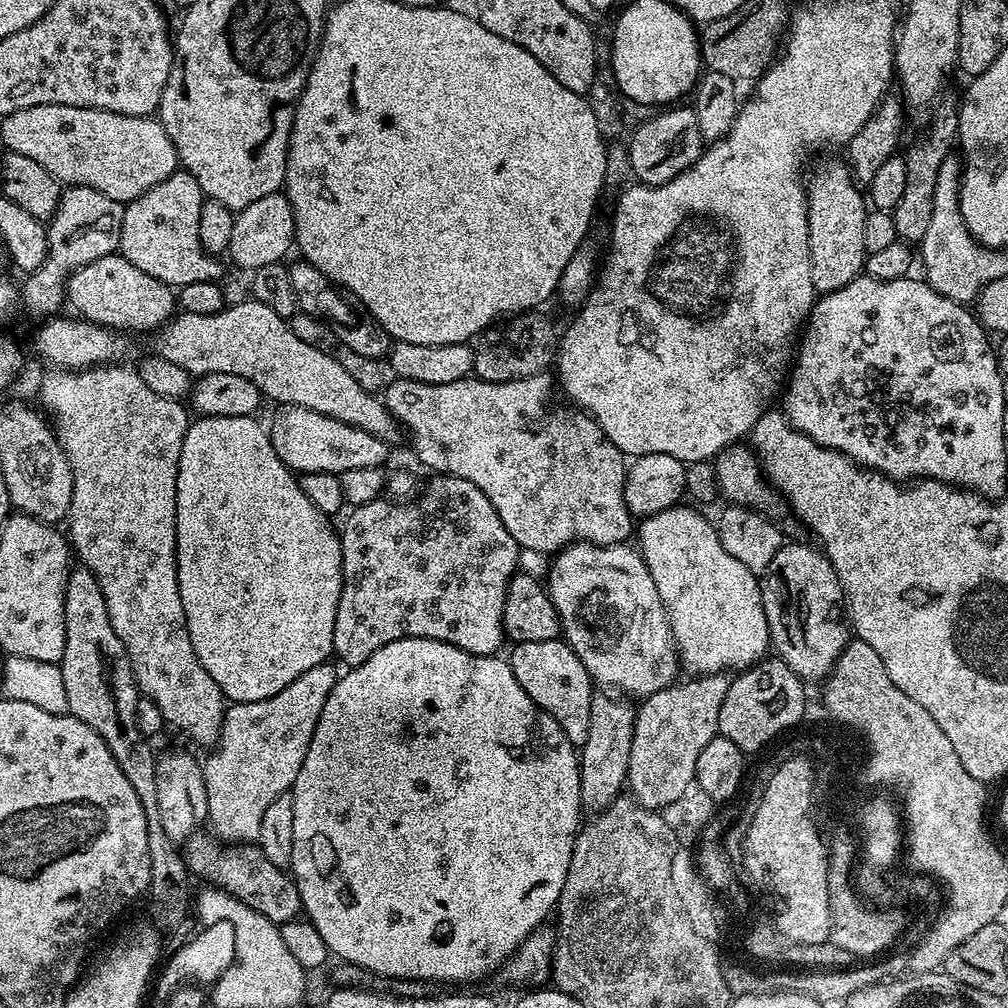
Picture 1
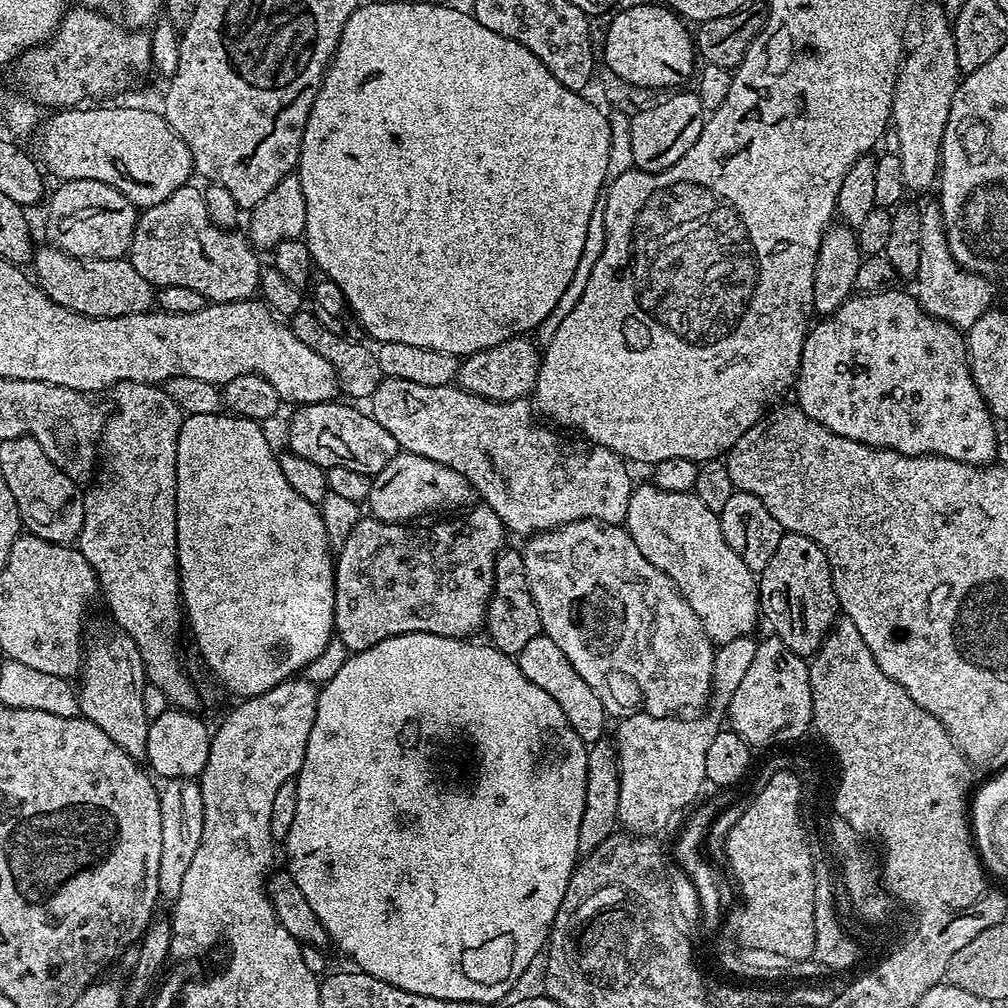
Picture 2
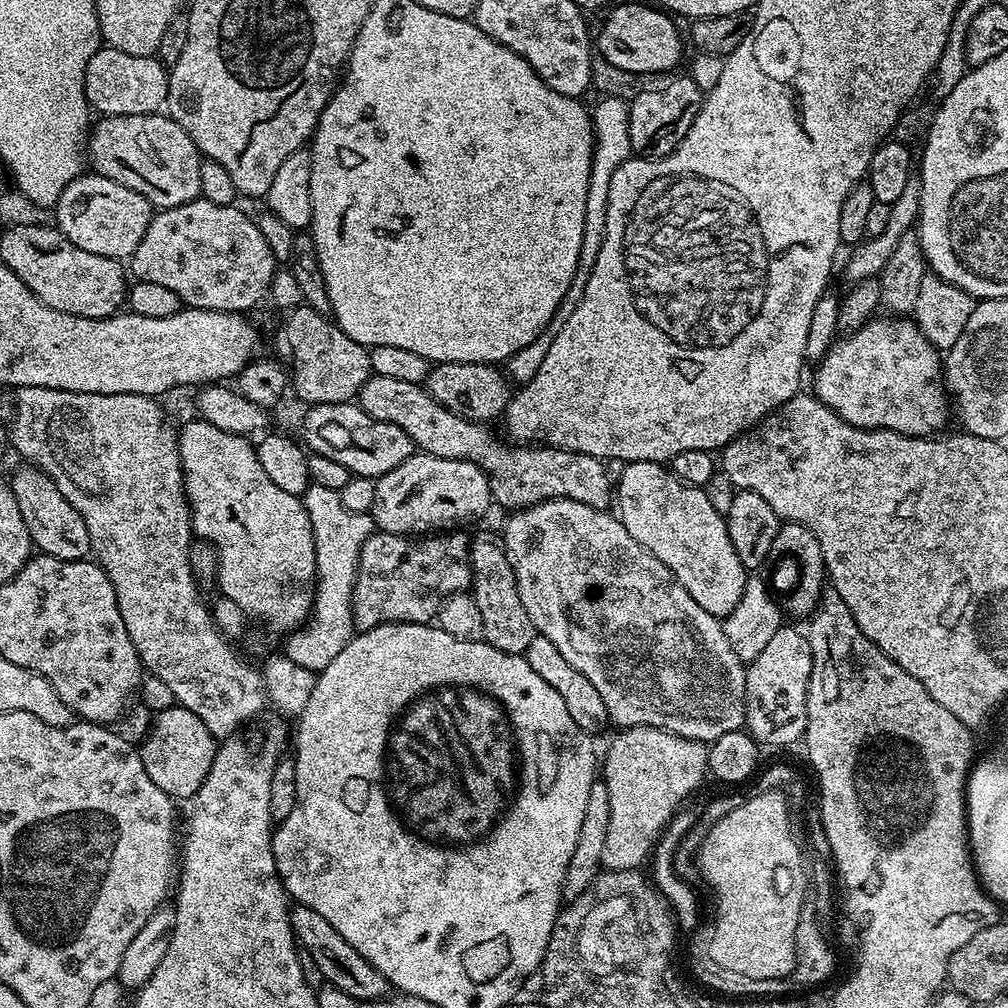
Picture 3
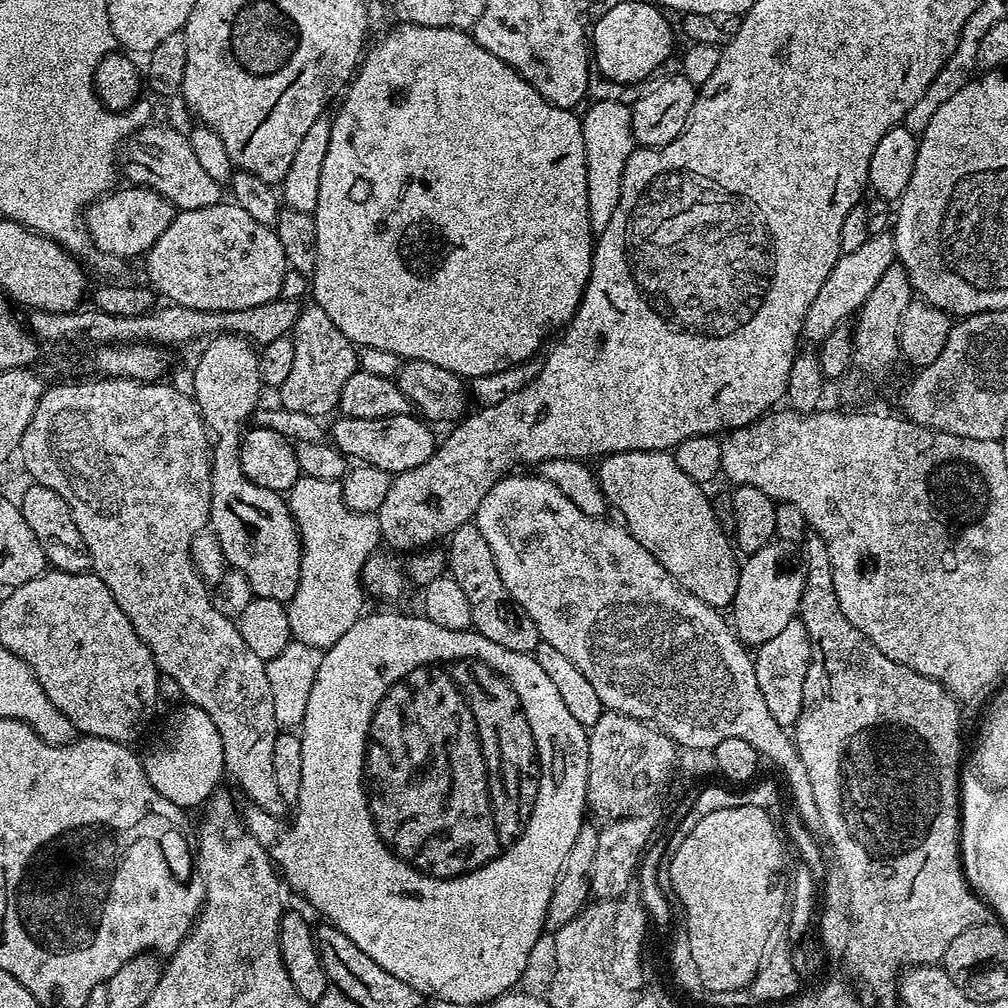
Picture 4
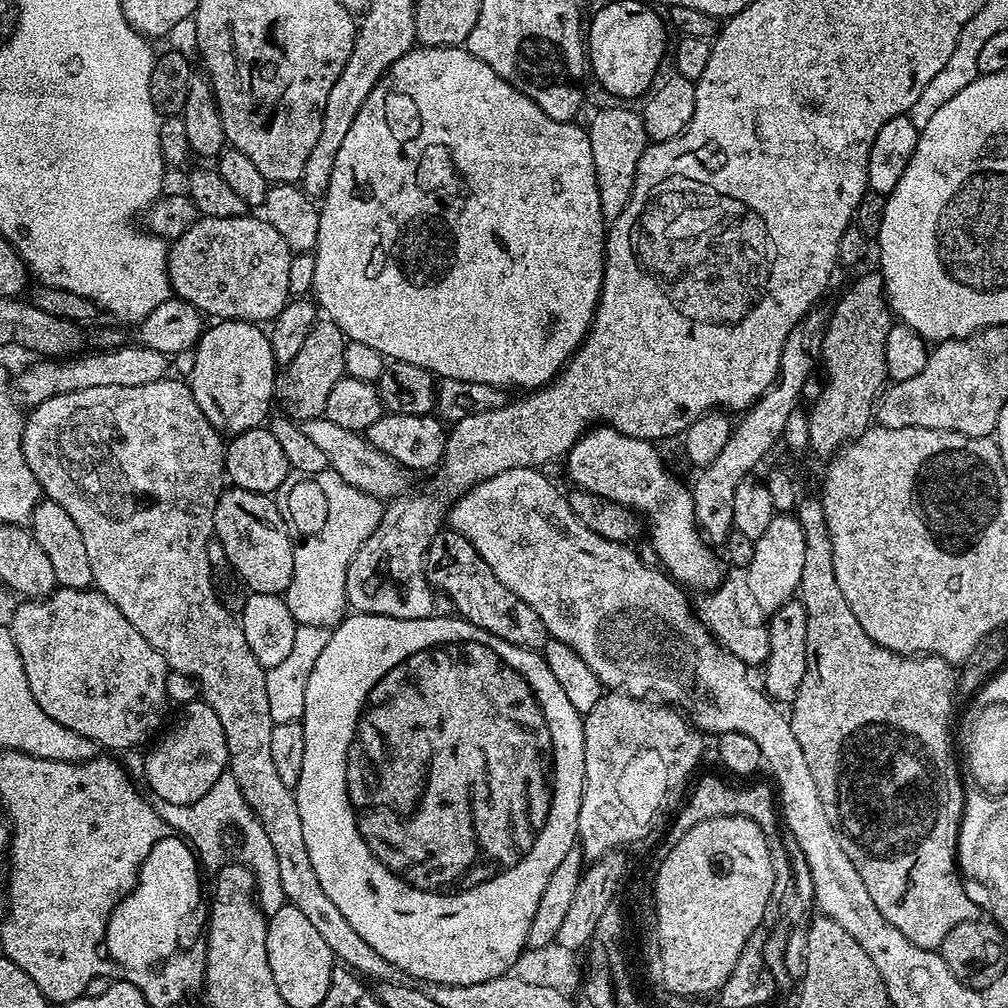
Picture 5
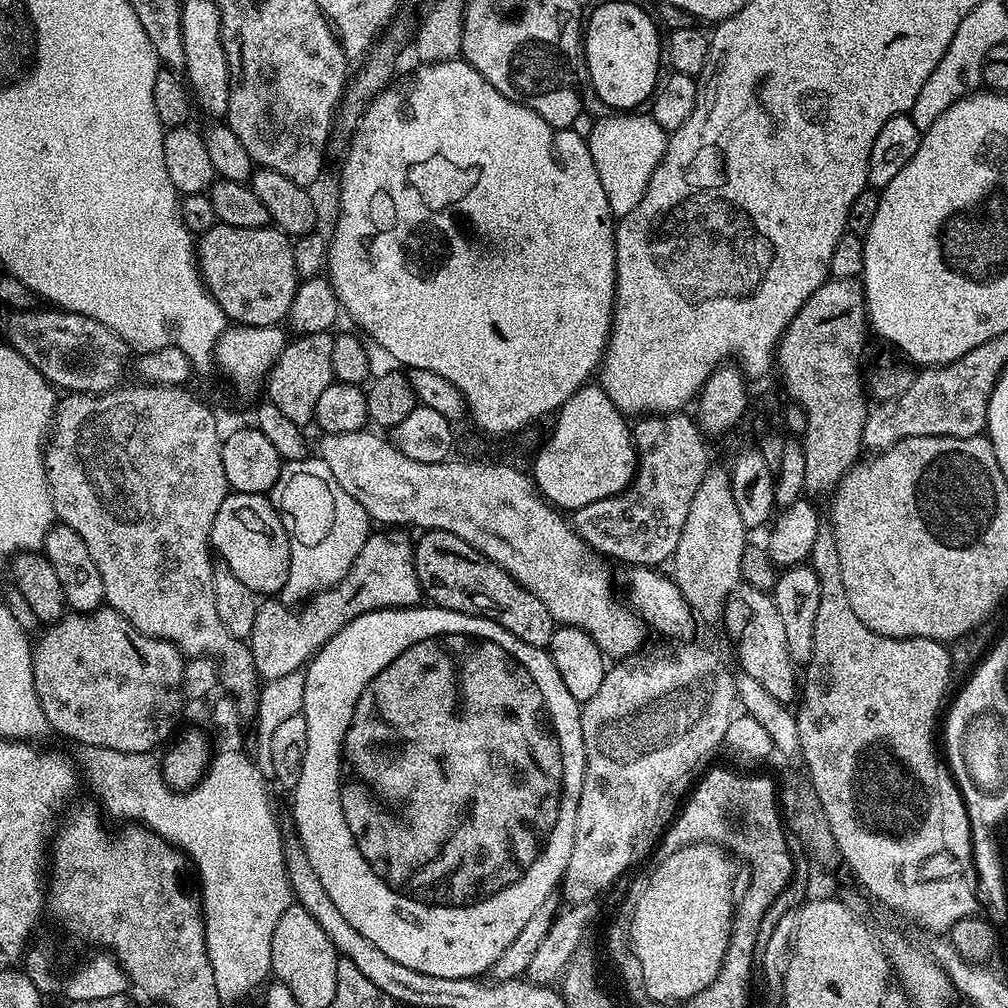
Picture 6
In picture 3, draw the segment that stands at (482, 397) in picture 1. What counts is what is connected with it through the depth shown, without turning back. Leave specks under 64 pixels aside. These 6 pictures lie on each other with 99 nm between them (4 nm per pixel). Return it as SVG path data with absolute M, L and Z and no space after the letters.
M373 374L362 386L358 403L370 418L378 418L382 422L390 422L401 430L410 434L413 445L419 451L428 452L438 458L454 458L455 460L469 460L480 467L488 475L488 485L492 491L493 501L497 505L508 508L507 510L519 510L529 508L531 504L541 504L543 500L577 500L586 506L607 509L610 504L610 480L608 484L608 472L605 461L597 456L582 454L581 452L567 452L565 448L553 448L551 446L513 446L511 443L499 444L496 436L491 432L489 425L484 422L467 420L442 406L421 385L402 382L399 378L382 378Z

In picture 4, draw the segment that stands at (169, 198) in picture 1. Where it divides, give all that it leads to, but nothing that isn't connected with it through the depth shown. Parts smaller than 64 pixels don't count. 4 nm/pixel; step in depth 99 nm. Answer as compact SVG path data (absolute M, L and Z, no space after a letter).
M221 202L198 210L177 211L170 226L162 230L162 238L150 246L142 263L148 275L147 283L165 301L186 306L190 310L207 312L246 310L246 306L262 306L262 302L281 299L282 278L289 269L275 227L254 222L254 218L250 218L250 214L234 202Z

